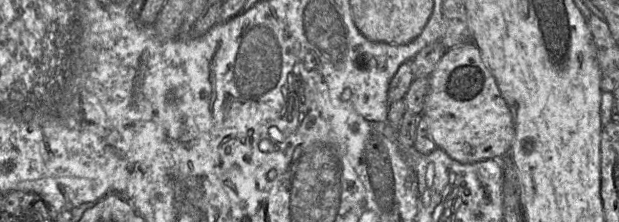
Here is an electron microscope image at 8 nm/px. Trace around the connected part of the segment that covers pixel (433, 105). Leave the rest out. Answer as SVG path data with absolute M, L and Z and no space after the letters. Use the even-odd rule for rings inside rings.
M473 42L447 49L429 77L422 117L437 148L463 164L510 158L515 139L511 110Z

